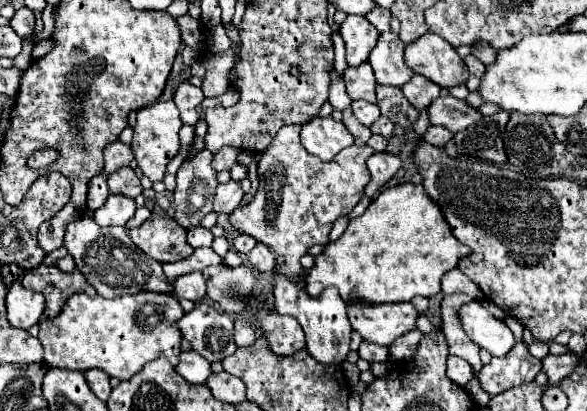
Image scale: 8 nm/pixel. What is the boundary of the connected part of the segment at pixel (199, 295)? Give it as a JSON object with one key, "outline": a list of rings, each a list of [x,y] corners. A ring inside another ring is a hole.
{"outline":[[[190,272],[174,282],[174,294],[178,298],[186,298],[192,302],[202,302],[206,298],[206,282],[202,272]]]}

